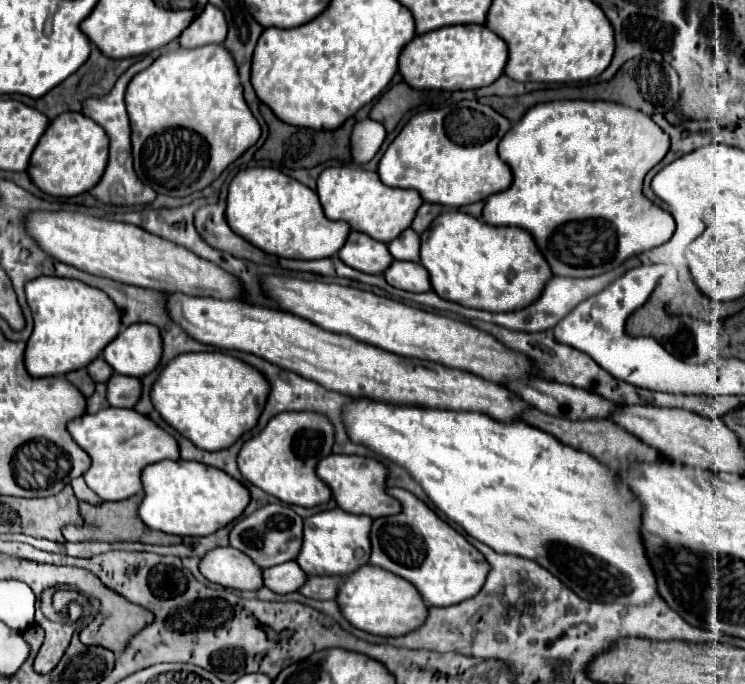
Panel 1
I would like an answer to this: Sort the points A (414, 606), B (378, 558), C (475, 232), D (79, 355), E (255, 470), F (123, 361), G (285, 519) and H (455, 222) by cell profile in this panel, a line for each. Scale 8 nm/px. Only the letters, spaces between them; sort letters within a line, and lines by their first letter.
A
B
C H
D
E
F
G

